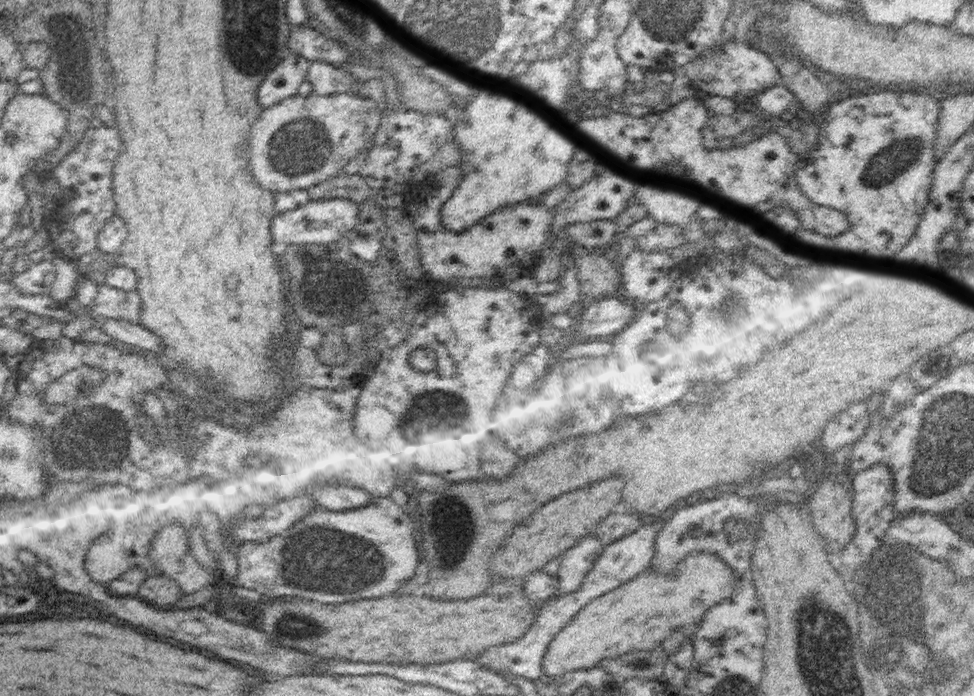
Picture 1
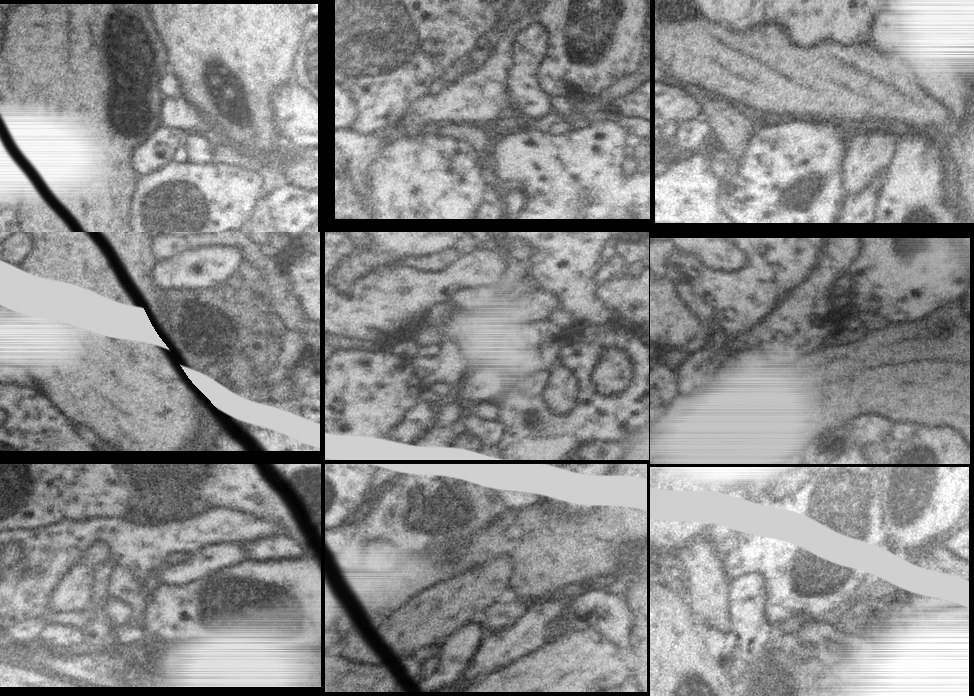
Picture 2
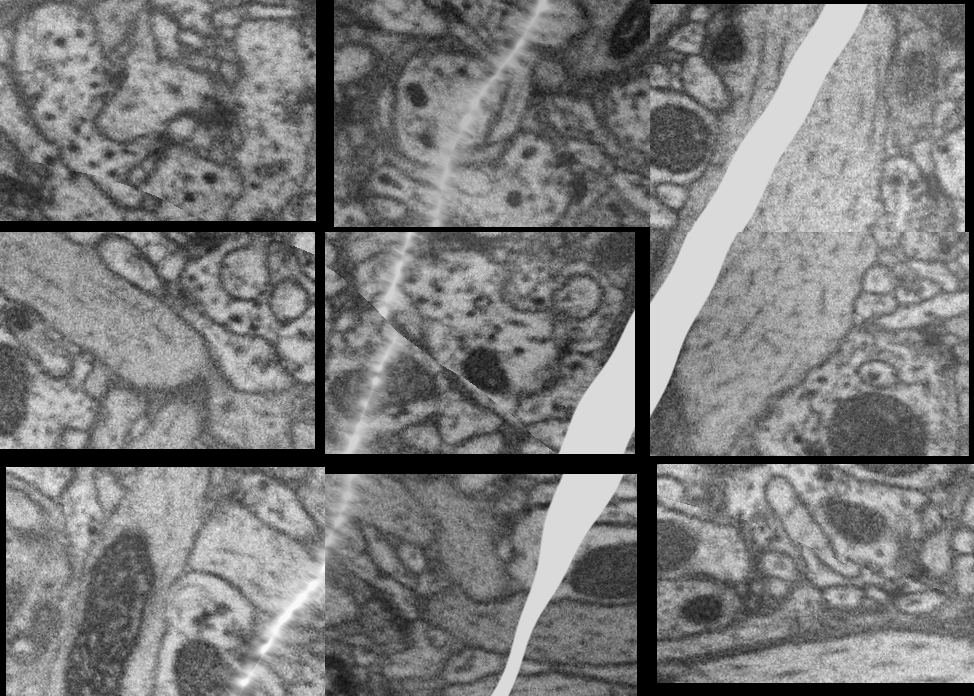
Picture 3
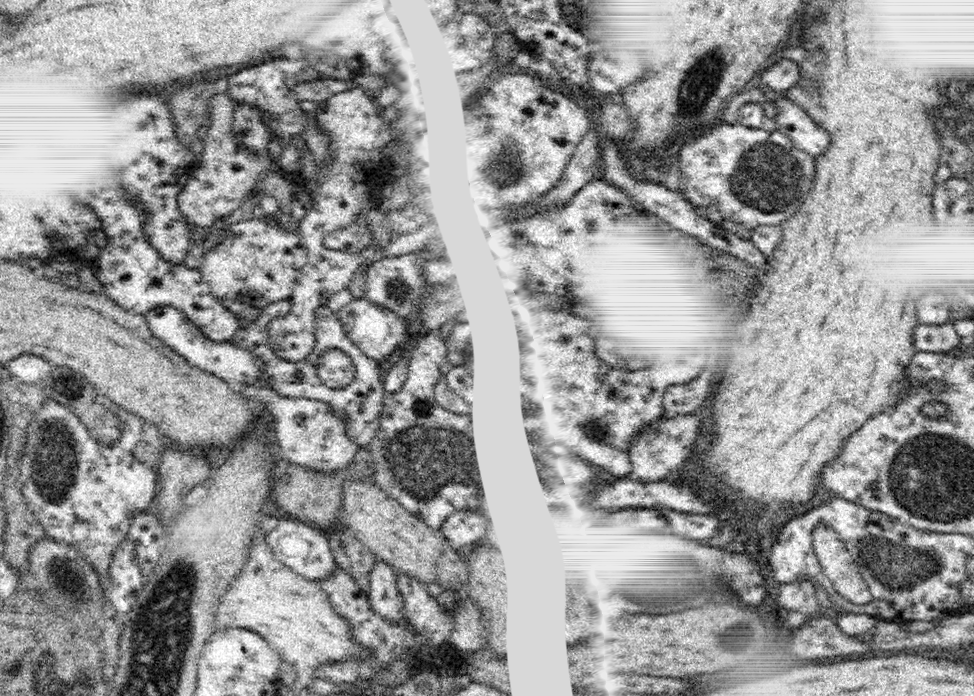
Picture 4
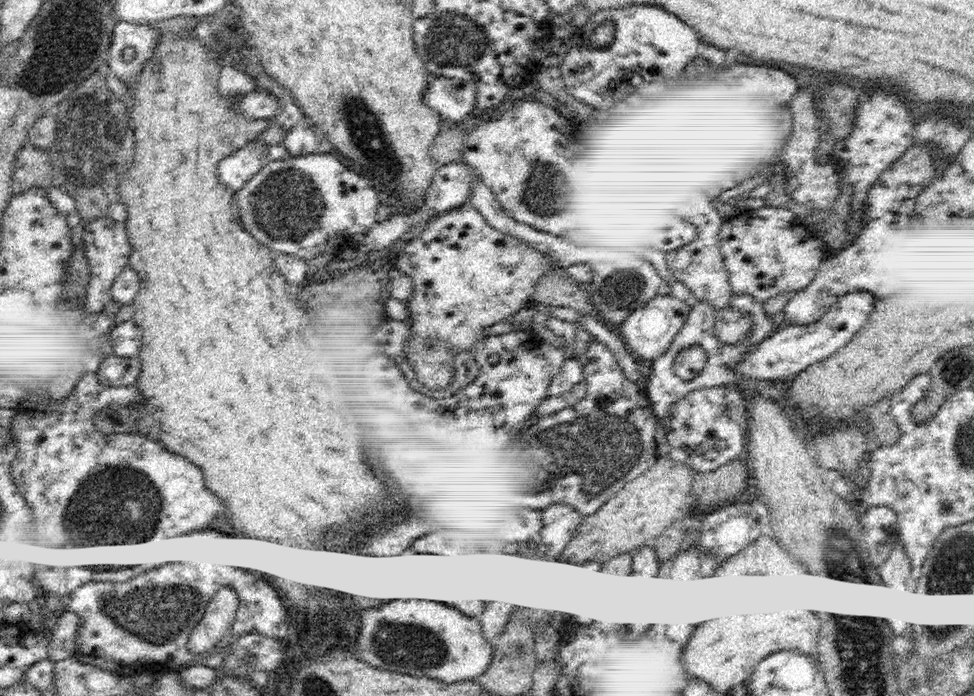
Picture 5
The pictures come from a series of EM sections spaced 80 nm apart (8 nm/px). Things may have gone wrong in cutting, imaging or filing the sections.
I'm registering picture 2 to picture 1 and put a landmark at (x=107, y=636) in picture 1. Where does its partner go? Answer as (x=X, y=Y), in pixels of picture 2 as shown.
(x=11, y=679)

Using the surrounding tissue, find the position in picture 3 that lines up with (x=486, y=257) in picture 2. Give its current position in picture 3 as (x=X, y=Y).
(x=376, y=167)

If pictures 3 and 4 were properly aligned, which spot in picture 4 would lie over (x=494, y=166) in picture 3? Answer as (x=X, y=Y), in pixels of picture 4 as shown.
(x=565, y=216)

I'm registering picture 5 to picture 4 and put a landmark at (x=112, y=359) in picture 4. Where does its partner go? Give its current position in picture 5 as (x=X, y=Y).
(x=915, y=341)

